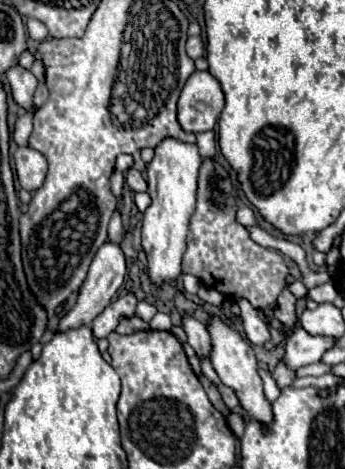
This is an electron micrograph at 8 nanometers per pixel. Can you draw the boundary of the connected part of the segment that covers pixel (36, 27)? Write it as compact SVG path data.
M29 18L29 20L27 20L27 32L29 32L29 36L31 36L33 40L37 40L37 42L41 42L41 40L47 38L47 28L45 28L45 24L39 22L39 20L35 20L35 18Z

